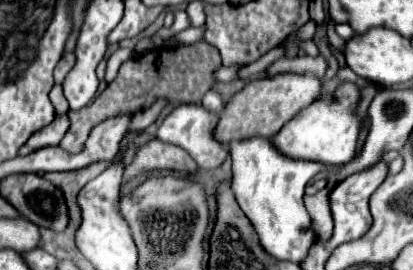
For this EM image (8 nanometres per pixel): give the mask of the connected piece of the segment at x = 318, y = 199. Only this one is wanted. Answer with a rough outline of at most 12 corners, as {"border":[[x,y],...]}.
{"border":[[322,188],[314,196],[304,198],[312,216],[316,238],[330,238],[328,194]]}

